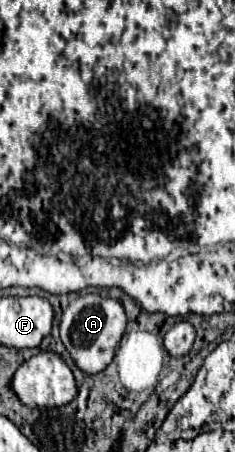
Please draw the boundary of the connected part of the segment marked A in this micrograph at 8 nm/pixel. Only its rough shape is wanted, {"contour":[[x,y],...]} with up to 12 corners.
{"contour":[[80,295],[60,339],[82,373],[112,363],[126,327],[118,301]]}

